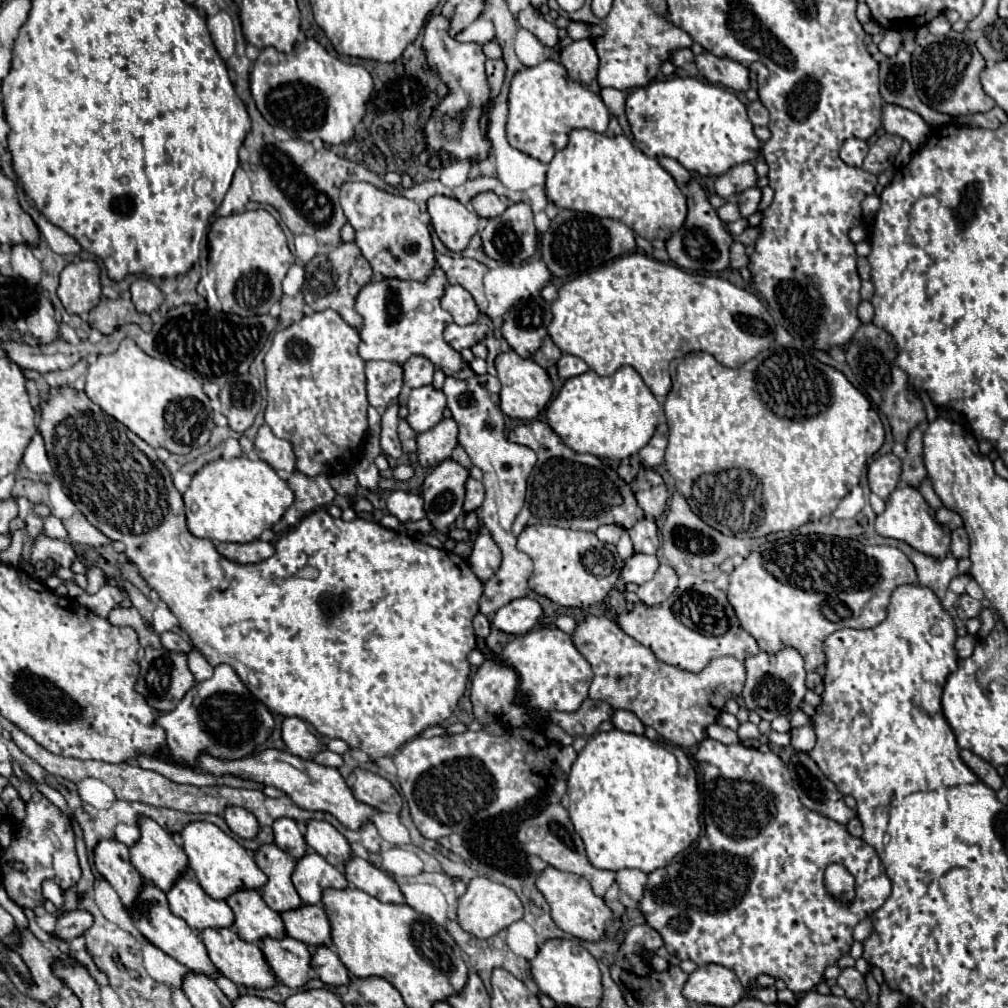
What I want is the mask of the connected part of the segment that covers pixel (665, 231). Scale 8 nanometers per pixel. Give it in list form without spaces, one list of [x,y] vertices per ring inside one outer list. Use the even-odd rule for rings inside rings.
[[[575,129],[569,145],[549,163],[547,197],[563,209],[617,219],[647,241],[667,241],[687,217],[685,195],[655,159],[649,159],[625,135],[607,137],[589,129]]]

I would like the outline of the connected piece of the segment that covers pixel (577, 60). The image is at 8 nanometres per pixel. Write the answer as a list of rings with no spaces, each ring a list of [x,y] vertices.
[[[581,39],[567,45],[561,51],[561,65],[567,69],[567,75],[573,81],[581,85],[589,85],[597,77],[597,69],[599,69],[599,57],[593,41]]]

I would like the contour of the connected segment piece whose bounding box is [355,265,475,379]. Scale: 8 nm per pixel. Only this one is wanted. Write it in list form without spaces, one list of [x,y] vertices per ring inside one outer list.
[[[435,265],[433,273],[425,281],[403,281],[387,277],[381,281],[367,283],[355,299],[355,311],[363,317],[363,327],[359,331],[359,355],[365,361],[381,359],[397,365],[403,365],[411,355],[421,355],[429,359],[435,365],[435,369],[443,371],[447,377],[473,377],[475,373],[463,361],[461,353],[455,351],[443,339],[445,327],[453,323],[453,317],[439,305],[445,293],[445,283],[447,277],[439,265]]]

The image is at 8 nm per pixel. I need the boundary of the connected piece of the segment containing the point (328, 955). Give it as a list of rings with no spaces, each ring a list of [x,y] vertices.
[[[317,947],[317,951],[313,953],[311,967],[319,975],[319,979],[329,987],[341,987],[351,981],[349,971],[345,969],[345,965],[341,965],[341,959],[329,947]]]

